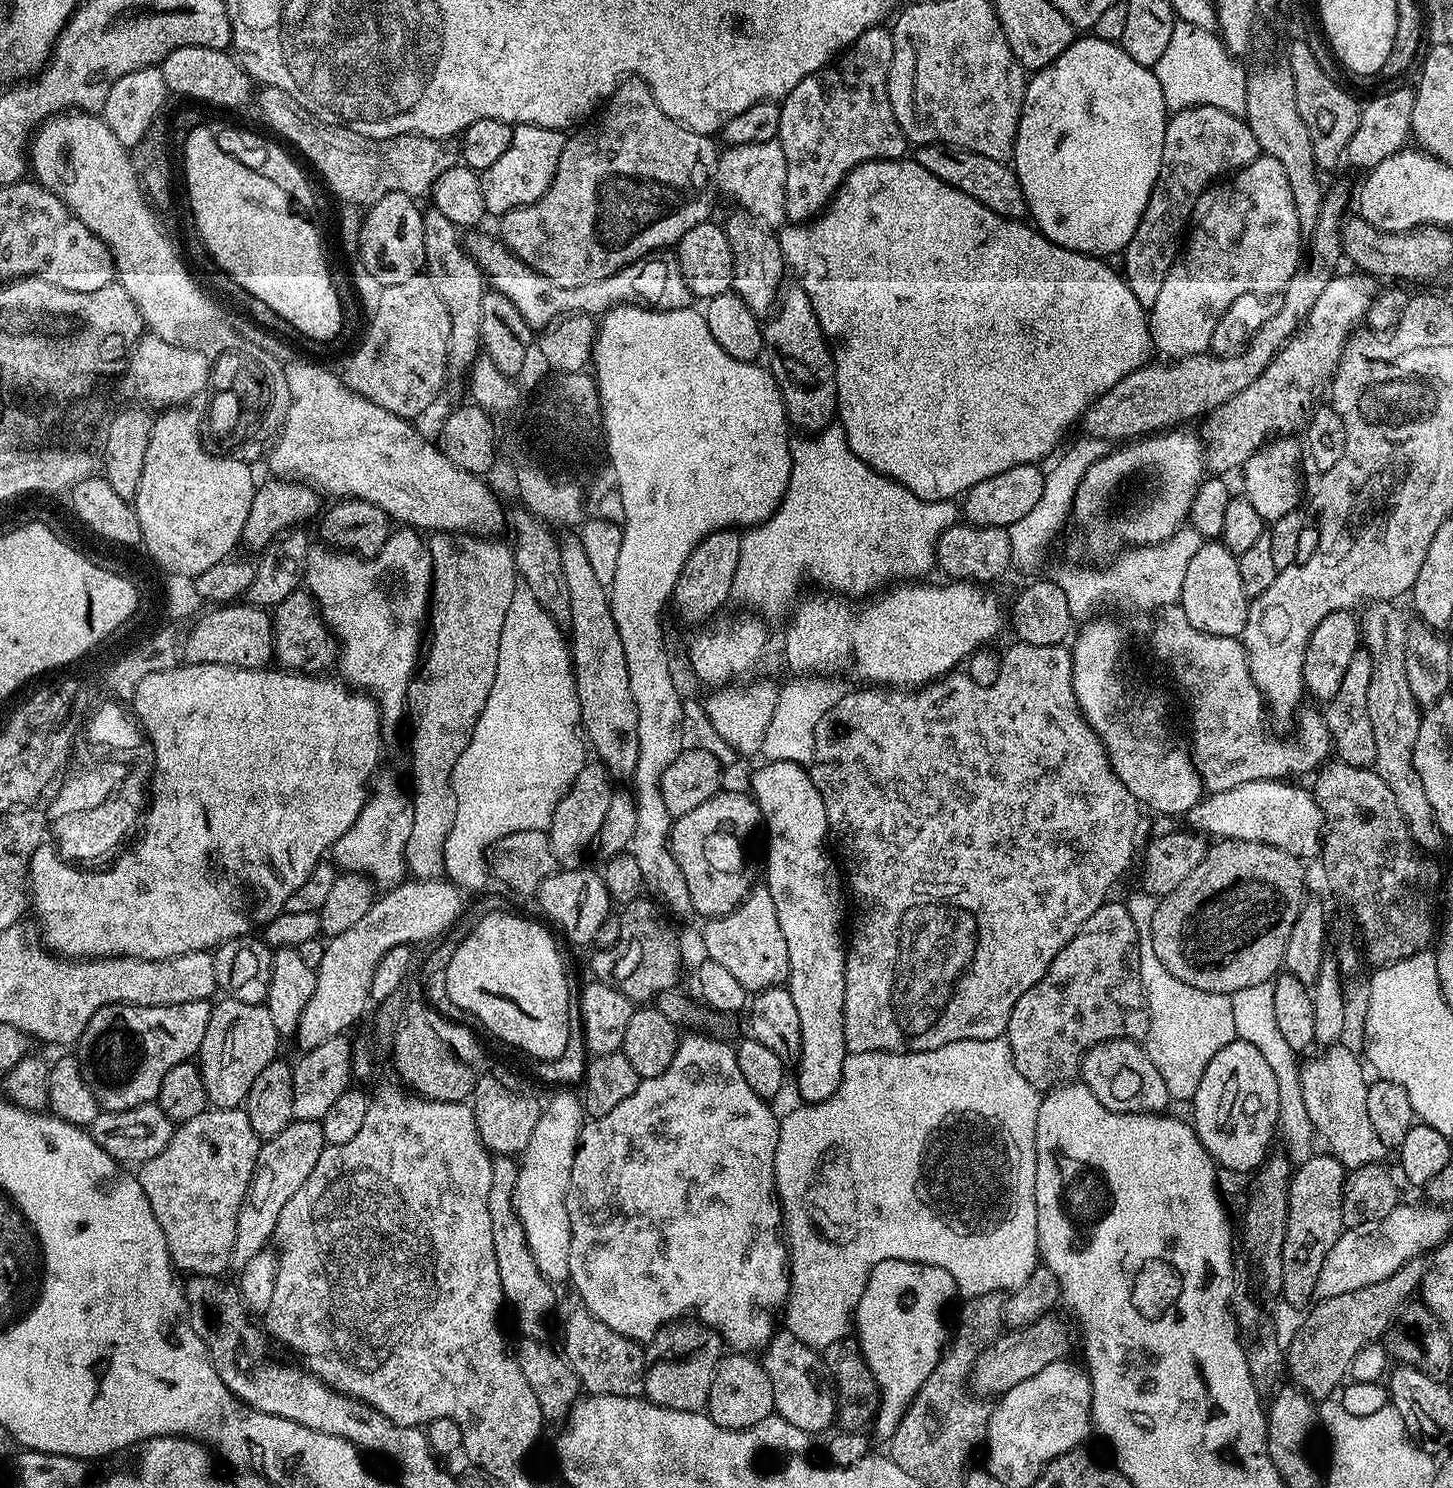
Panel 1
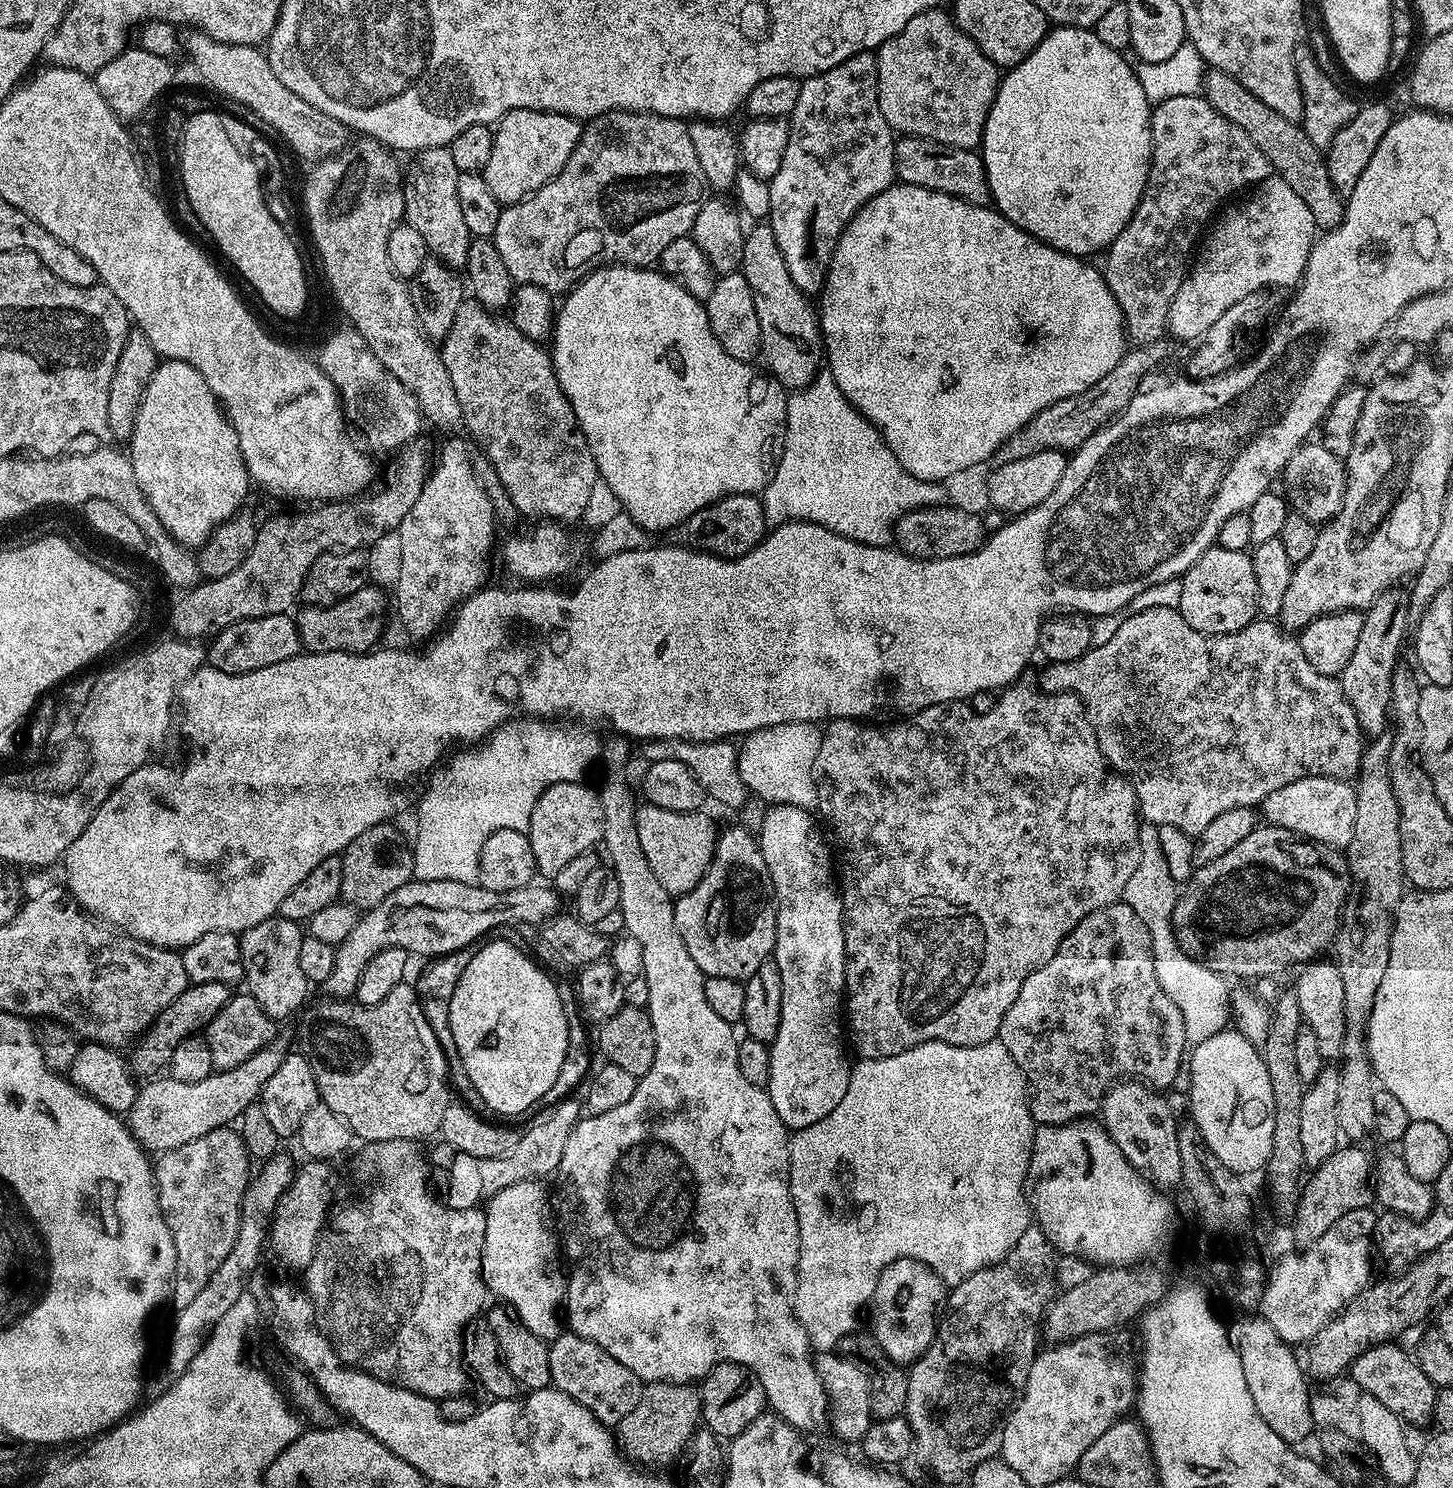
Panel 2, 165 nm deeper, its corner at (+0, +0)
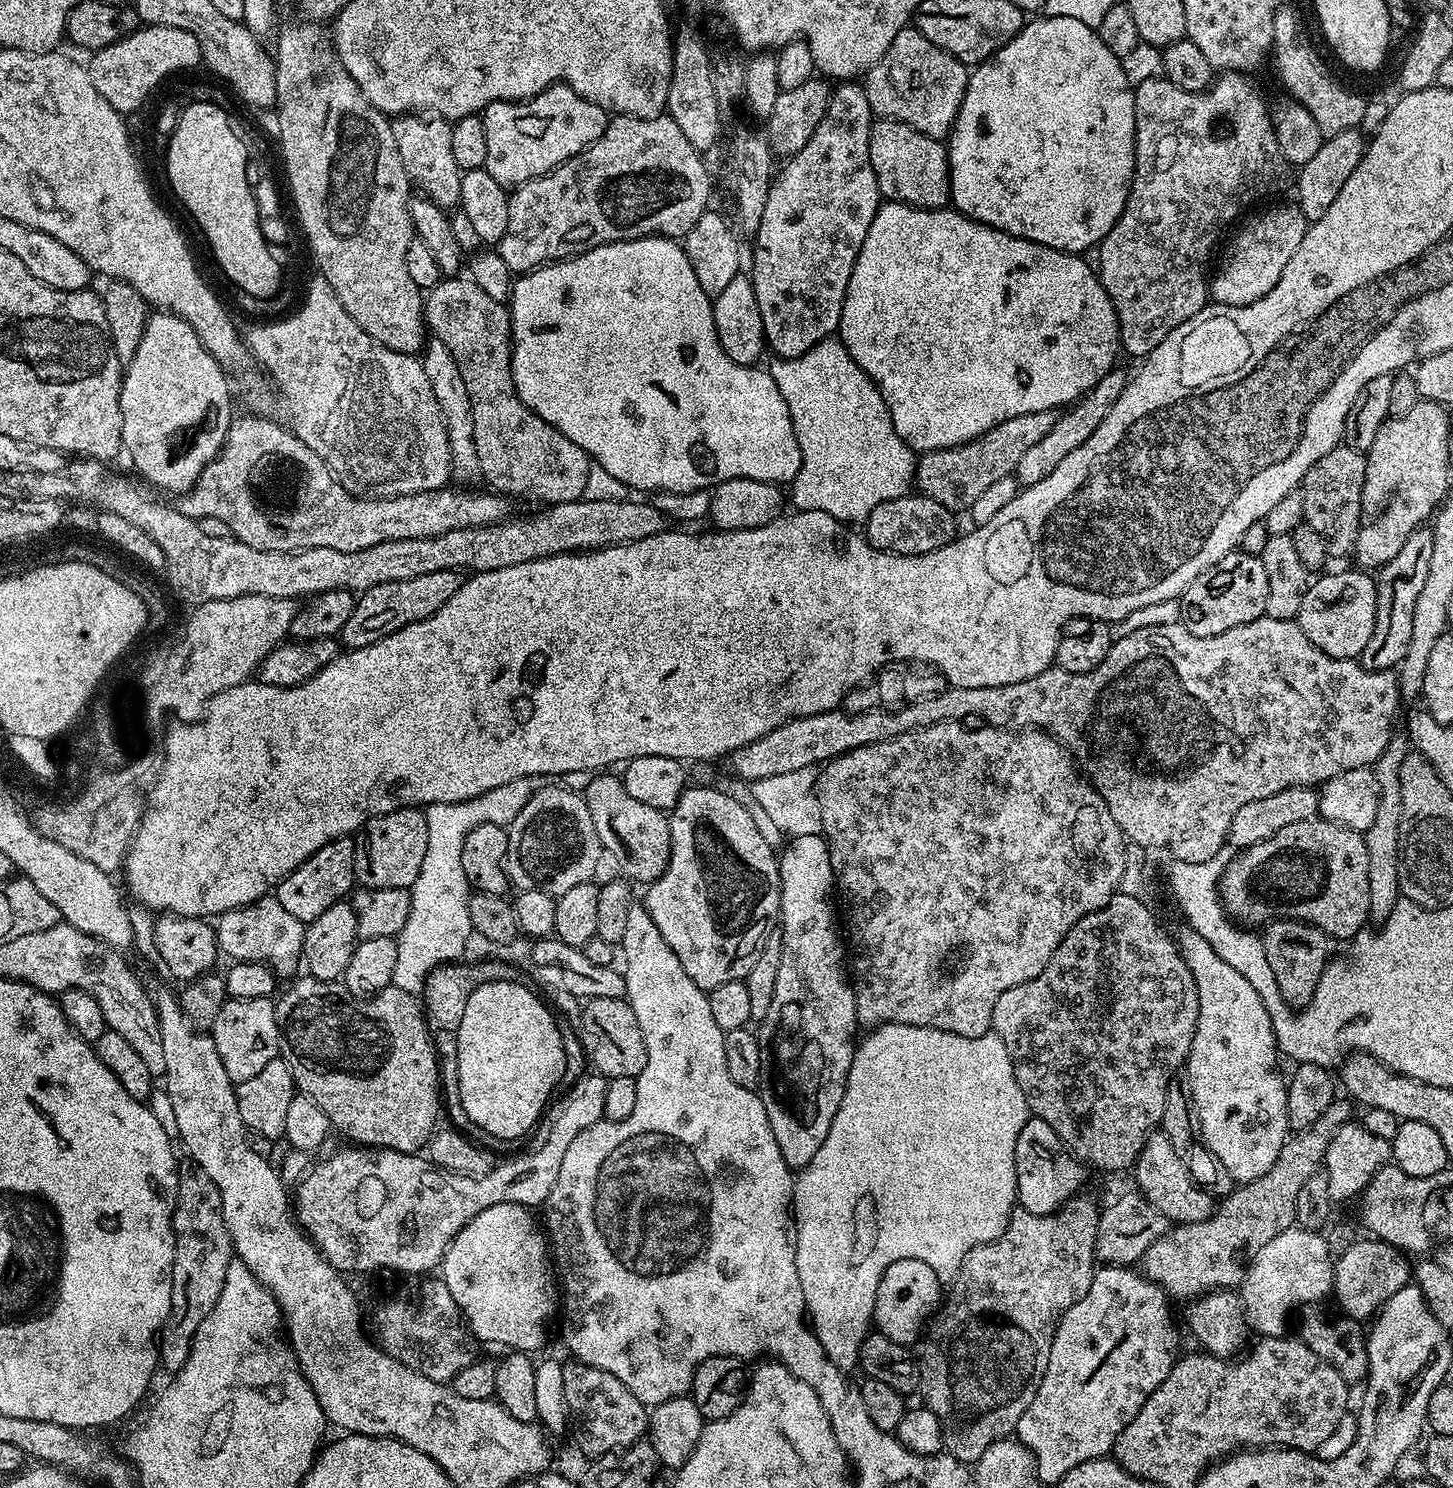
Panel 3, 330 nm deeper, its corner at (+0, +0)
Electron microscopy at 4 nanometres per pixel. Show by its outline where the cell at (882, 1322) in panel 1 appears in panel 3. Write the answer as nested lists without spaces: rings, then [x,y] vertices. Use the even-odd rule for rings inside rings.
[[[914,1258],[899,1260],[891,1264],[882,1274],[882,1282],[876,1295],[875,1327],[894,1342],[915,1345],[941,1303],[942,1281],[934,1274],[934,1270],[930,1270],[930,1266],[926,1266],[926,1262],[921,1260]]]

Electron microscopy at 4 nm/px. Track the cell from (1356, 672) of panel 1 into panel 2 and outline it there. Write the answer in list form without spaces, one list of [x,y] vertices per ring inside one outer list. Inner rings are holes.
[[[1403,587],[1387,588],[1363,613],[1362,630],[1346,670],[1338,678],[1365,737],[1375,738],[1390,724],[1392,675],[1398,671],[1396,655],[1404,644],[1404,631],[1409,631],[1408,594]]]

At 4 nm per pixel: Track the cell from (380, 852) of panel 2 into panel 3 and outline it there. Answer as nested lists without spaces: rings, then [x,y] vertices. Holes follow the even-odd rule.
[[[419,807],[399,808],[372,816],[364,823],[356,840],[357,885],[366,888],[411,889],[426,855],[426,818]]]

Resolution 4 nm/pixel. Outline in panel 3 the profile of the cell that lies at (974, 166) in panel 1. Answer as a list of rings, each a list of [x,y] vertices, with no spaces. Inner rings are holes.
[[[873,119],[870,130],[870,166],[874,166],[874,178],[878,178],[878,190],[885,201],[908,204],[912,208],[947,208],[952,199],[952,183],[948,177],[948,150],[933,136],[914,130],[914,126],[900,120]]]

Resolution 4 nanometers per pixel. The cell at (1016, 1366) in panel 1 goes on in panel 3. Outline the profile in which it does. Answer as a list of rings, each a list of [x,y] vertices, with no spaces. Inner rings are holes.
[[[1337,1098],[1332,1105],[1310,1126],[1307,1132],[1297,1132],[1289,1135],[1285,1140],[1282,1150],[1278,1150],[1278,1158],[1262,1178],[1254,1178],[1239,1186],[1233,1187],[1229,1196],[1223,1197],[1215,1205],[1212,1216],[1205,1221],[1194,1222],[1193,1224],[1179,1224],[1169,1227],[1168,1232],[1150,1250],[1146,1250],[1142,1261],[1143,1275],[1147,1276],[1153,1284],[1159,1284],[1163,1292],[1173,1301],[1184,1300],[1191,1302],[1205,1292],[1217,1290],[1236,1290],[1244,1283],[1244,1273],[1248,1271],[1248,1265],[1252,1259],[1270,1242],[1270,1238],[1278,1238],[1287,1228],[1293,1227],[1296,1221],[1296,1207],[1298,1192],[1309,1181],[1315,1172],[1321,1171],[1324,1155],[1334,1138],[1334,1134],[1353,1119],[1352,1108],[1354,1104],[1351,1099]]]

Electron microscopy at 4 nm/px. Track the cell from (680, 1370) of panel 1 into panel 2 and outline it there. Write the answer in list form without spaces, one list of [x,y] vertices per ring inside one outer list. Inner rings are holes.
[[[644,1384],[638,1406],[618,1425],[618,1447],[627,1459],[648,1470],[664,1470],[688,1447],[701,1423],[700,1389],[691,1384]]]

